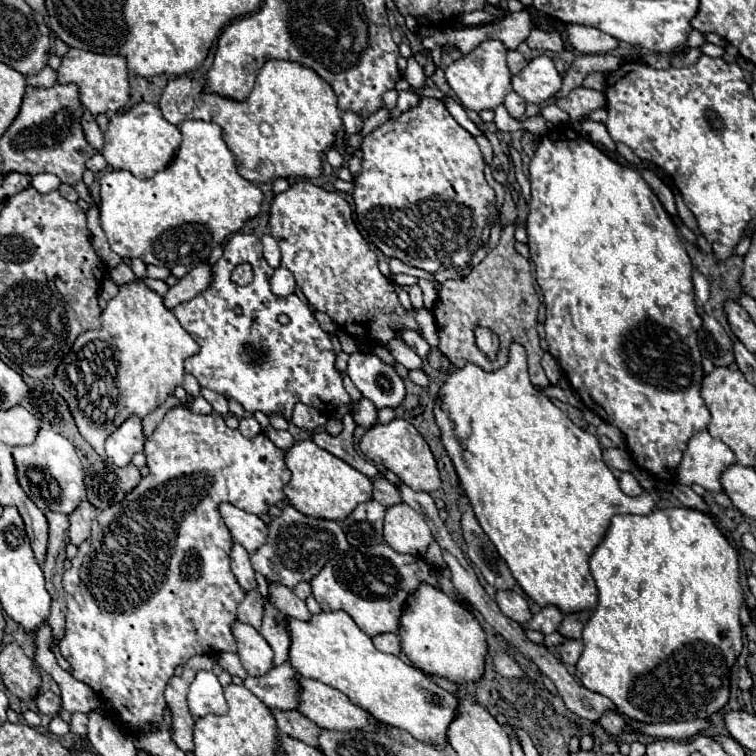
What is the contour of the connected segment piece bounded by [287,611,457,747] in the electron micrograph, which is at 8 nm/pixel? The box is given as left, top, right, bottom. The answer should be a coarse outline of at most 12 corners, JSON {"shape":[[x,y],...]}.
{"shape":[[345,611],[287,617],[289,663],[445,747],[455,695]]}

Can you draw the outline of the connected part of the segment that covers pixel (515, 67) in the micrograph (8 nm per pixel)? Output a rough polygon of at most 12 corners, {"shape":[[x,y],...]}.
{"shape":[[507,51],[511,73],[519,73],[527,59],[519,51]]}

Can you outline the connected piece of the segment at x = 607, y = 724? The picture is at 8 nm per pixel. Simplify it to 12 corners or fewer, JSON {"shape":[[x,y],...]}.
{"shape":[[605,711],[599,725],[613,737],[623,733],[625,717]]}

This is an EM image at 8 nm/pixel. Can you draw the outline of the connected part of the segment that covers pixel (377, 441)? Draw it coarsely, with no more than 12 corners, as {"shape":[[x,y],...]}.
{"shape":[[405,419],[373,425],[359,449],[413,491],[437,491],[429,445]]}

